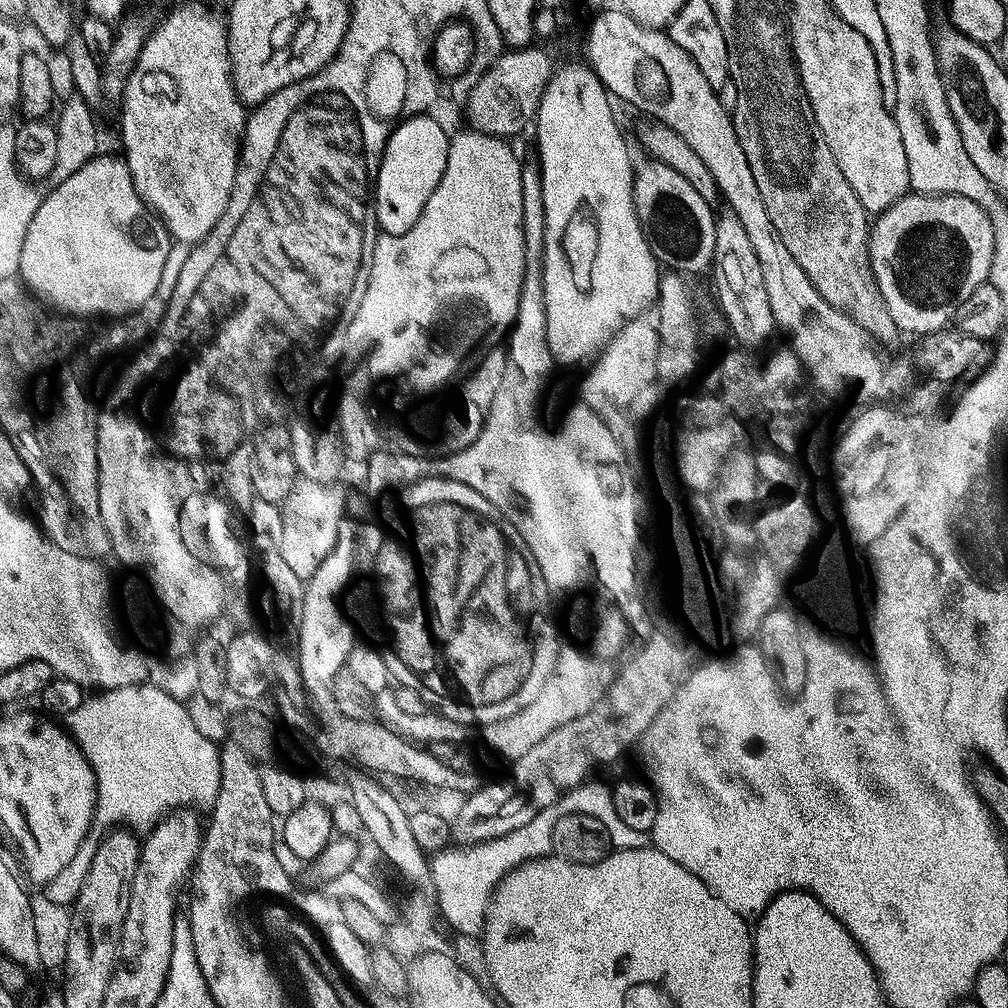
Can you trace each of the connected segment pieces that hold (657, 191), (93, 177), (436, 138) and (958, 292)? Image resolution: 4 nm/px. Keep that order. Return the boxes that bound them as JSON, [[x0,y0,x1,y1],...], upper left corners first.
[[632,158,716,273],[19,154,170,318],[374,114,450,236],[868,194,994,338]]

